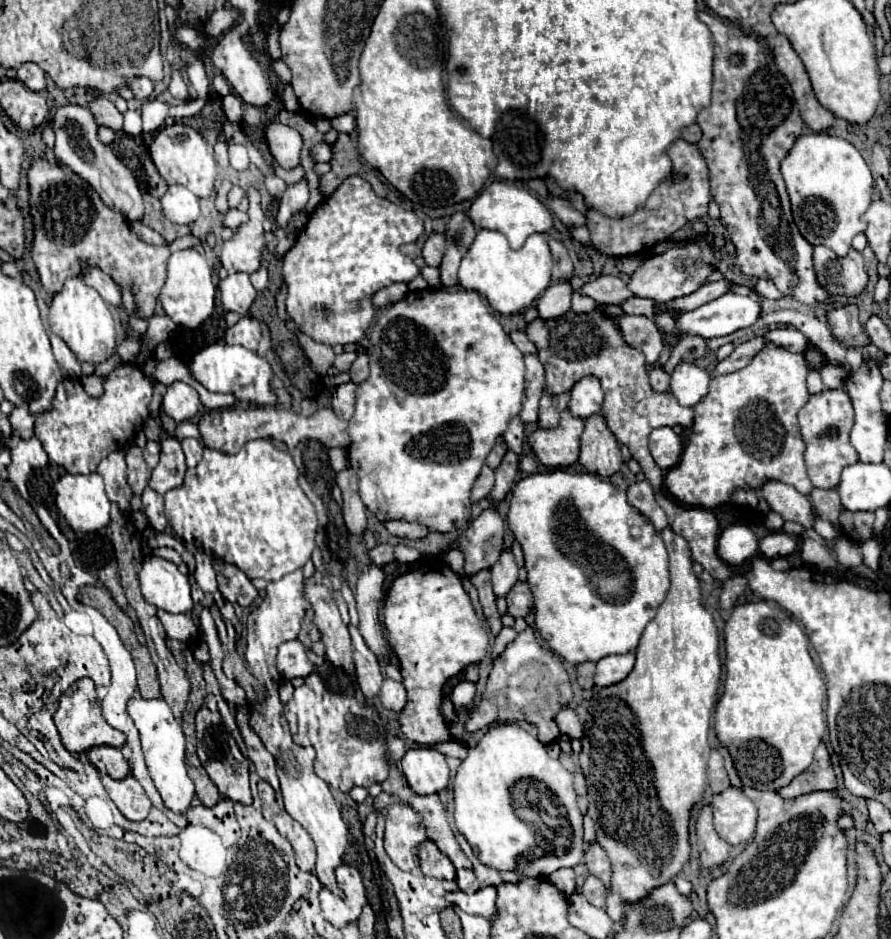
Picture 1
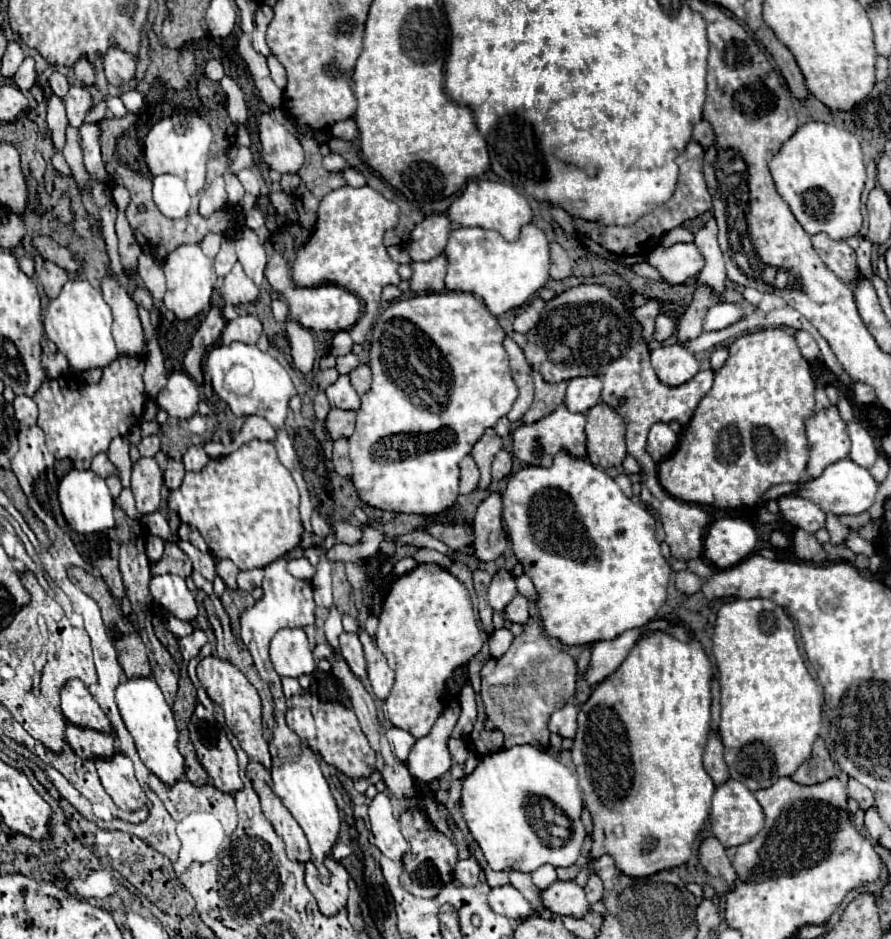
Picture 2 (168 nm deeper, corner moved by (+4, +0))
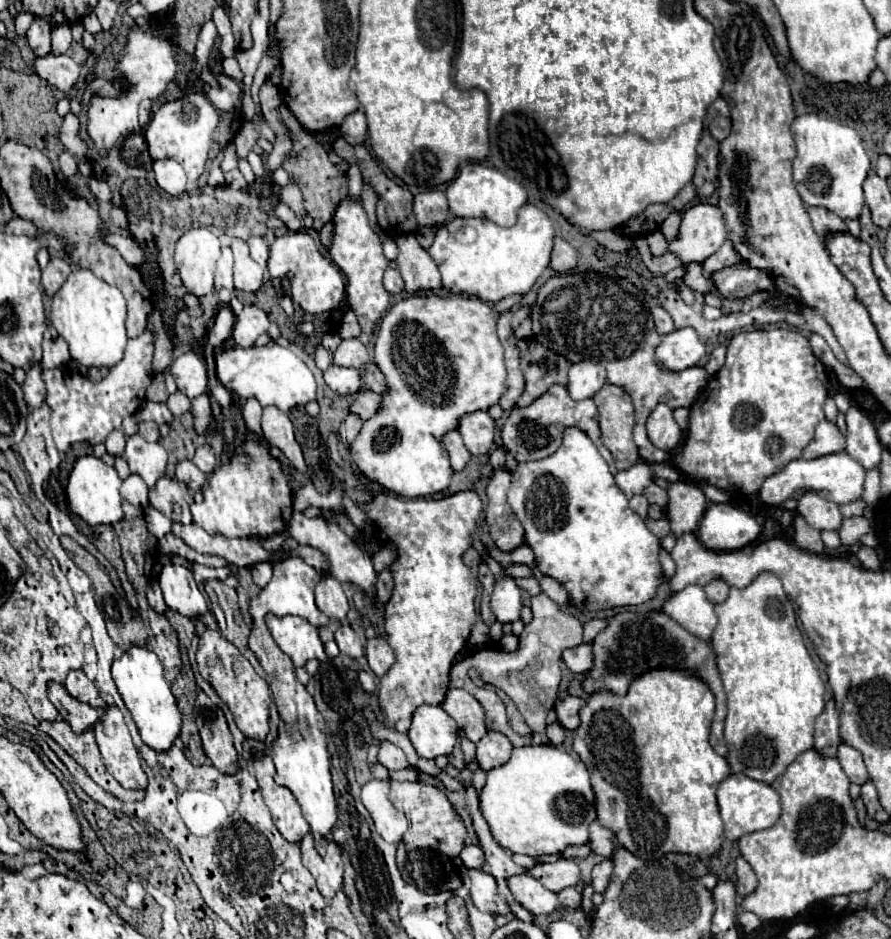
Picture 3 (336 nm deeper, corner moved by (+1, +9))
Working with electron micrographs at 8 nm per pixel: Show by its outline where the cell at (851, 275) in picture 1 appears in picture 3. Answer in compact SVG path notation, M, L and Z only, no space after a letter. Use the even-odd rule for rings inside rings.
M807 207L807 213L813 221L815 231L819 233L819 237L823 239L827 233L835 233L835 231L847 231L847 225L843 219L839 219L835 213L829 213L829 209L821 209L821 207Z

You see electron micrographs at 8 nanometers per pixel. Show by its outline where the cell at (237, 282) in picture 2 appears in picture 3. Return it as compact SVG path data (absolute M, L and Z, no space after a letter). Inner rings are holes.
M231 239L231 249L235 255L235 289L241 291L257 291L263 283L263 269L257 265L251 255L249 247L243 239Z

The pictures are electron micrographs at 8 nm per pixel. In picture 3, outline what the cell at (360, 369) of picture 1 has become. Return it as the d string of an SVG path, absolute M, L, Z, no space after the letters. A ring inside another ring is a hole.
M369 363L365 367L365 375L363 375L363 381L365 381L365 387L375 391L375 393L387 393L387 383L385 383L385 377L383 373L379 371L379 367L375 363Z

